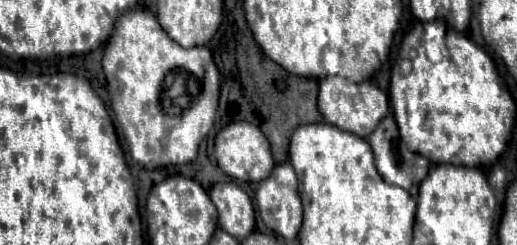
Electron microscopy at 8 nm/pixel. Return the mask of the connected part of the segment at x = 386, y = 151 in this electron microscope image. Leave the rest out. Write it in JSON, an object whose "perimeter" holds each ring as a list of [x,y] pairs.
{"perimeter":[[[391,114],[381,120],[367,142],[373,148],[375,166],[381,178],[389,184],[405,188],[415,196],[417,186],[429,172],[429,160],[421,154],[413,154],[407,148],[401,148],[397,124]]]}

